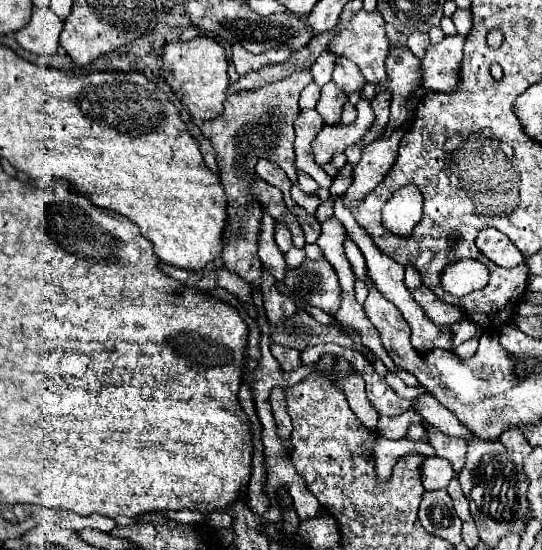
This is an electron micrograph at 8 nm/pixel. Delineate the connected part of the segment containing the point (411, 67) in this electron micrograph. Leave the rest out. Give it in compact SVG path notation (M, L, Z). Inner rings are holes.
M390 43L389 49L390 52L385 62L387 80L381 84L365 84L361 92L361 98L365 100L371 100L381 90L389 90L393 94L391 118L389 118L389 126L383 132L383 136L391 134L393 128L403 126L407 122L405 98L411 90L415 90L421 84L420 59L406 45Z

